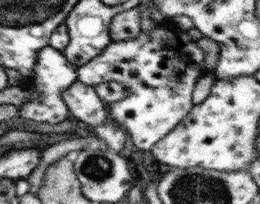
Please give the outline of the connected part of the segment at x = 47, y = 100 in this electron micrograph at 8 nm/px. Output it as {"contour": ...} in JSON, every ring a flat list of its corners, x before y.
{"contour":[[46,46,44,50,40,50,36,66,34,66,34,76,23,84,23,86,29,88,30,99,28,103,18,107,18,116,50,124,60,123,65,119,71,118,70,111,64,100,62,100,62,93,77,81,76,71,77,68,66,61,63,52,51,46]]}

